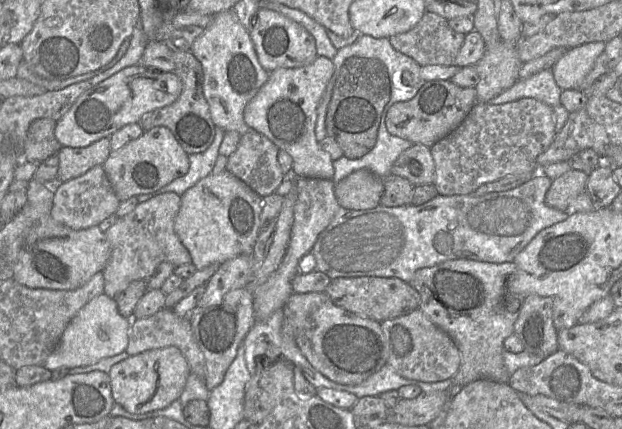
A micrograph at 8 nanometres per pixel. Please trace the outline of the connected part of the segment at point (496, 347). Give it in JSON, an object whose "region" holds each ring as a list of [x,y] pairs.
{"region":[[[453,259],[425,267],[415,272],[408,282],[419,294],[419,308],[455,342],[461,354],[461,365],[453,377],[453,385],[463,387],[479,379],[508,383],[509,373],[503,359],[504,340],[514,333],[514,324],[519,316],[525,297],[513,297],[507,292],[507,282],[516,270],[512,262],[490,263],[473,259]]]}

